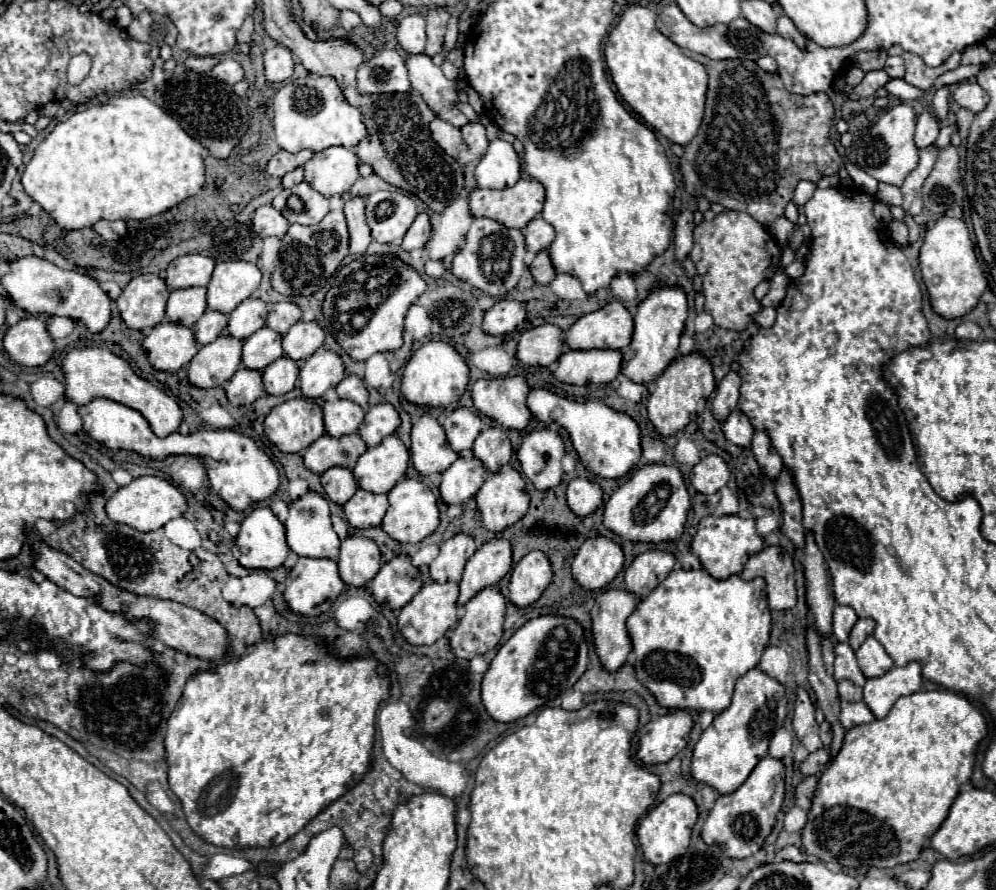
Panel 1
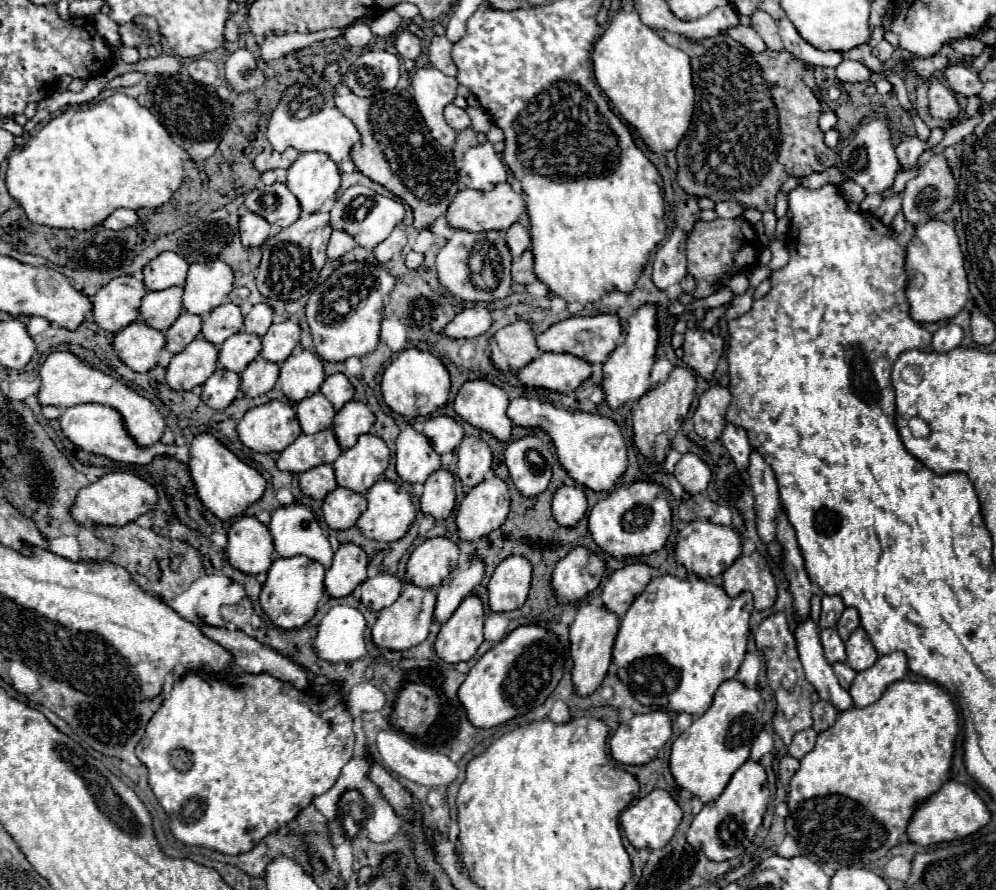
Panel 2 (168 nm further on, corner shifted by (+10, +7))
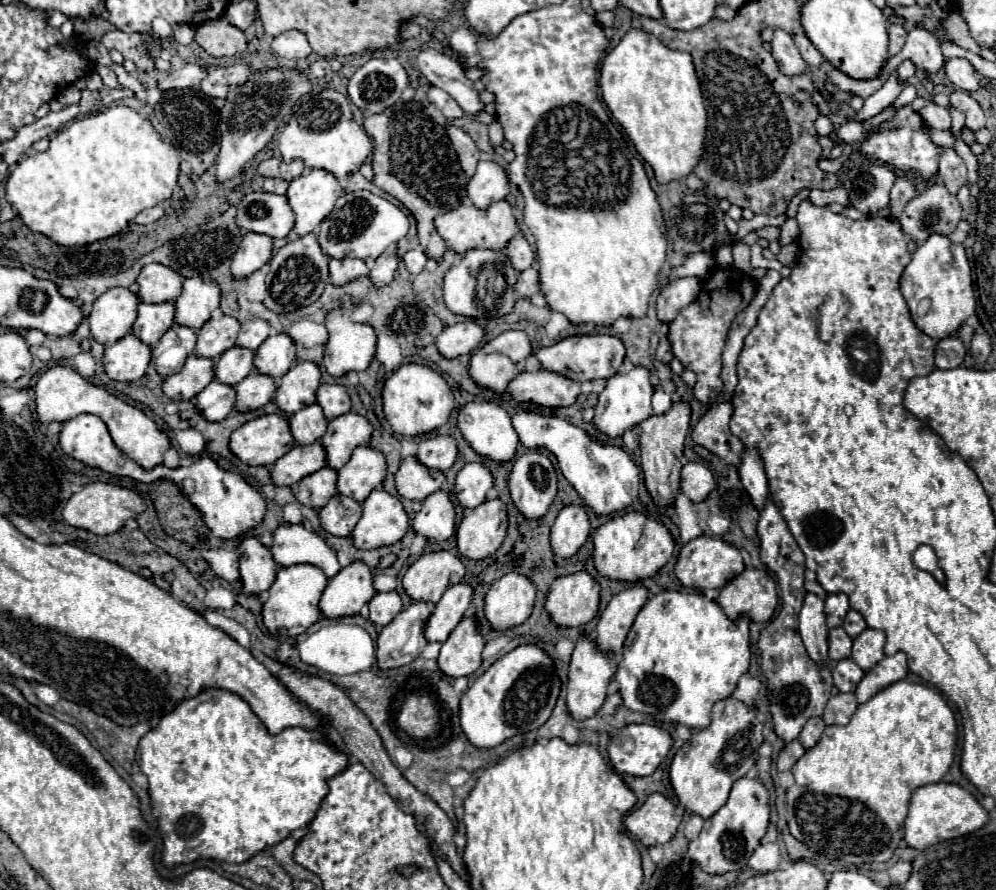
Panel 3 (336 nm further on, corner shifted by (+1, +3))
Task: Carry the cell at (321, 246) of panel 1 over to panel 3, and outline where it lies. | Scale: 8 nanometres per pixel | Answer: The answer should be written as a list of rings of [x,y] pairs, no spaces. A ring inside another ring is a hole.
[[[307,234],[305,238],[297,238],[289,244],[285,244],[269,262],[269,272],[265,278],[269,296],[263,300],[263,304],[269,310],[273,310],[275,314],[295,312],[299,308],[313,304],[321,296],[321,292],[329,280],[327,264],[329,264],[329,258],[325,258],[325,254],[321,254],[315,234]]]

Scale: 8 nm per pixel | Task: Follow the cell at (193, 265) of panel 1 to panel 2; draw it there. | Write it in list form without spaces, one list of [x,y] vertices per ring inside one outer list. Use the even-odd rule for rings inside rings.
[[[176,252],[156,256],[144,268],[144,284],[148,290],[164,290],[170,286],[184,286],[188,276],[188,262]]]

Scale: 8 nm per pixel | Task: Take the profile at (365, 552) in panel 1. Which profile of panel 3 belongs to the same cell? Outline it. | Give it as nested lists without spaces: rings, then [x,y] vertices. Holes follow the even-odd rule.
[[[353,562],[329,580],[319,608],[327,618],[355,616],[375,596],[371,572],[363,562]]]

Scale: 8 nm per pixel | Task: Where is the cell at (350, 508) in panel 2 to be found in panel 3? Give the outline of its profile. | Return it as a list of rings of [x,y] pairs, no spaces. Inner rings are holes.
[[[335,494],[319,510],[321,528],[333,536],[349,536],[359,518],[361,518],[361,504],[343,494]]]

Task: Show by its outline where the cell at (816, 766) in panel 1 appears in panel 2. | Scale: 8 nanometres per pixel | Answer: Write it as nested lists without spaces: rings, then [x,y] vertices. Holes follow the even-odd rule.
[[[808,728],[808,730],[802,730],[802,732],[798,732],[794,736],[792,744],[788,746],[788,754],[792,758],[798,758],[800,760],[804,754],[812,752],[814,746],[816,746],[816,732],[814,732],[814,728]]]

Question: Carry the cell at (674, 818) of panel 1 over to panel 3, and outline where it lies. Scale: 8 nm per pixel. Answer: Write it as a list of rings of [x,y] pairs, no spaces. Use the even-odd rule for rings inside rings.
[[[651,794],[639,808],[625,816],[627,832],[641,840],[647,848],[669,842],[677,832],[679,822],[681,814],[675,804],[661,794]]]

